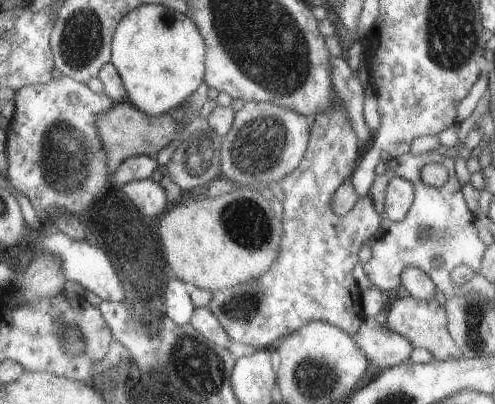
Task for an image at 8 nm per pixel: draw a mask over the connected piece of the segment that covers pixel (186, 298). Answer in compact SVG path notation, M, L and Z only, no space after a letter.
M178 279L167 282L164 297L165 314L180 326L188 324L192 318L195 309L190 299L192 290L193 286Z

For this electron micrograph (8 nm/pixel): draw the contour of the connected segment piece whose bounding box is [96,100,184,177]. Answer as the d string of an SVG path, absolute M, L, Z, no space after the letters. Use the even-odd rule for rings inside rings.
M122 100L115 103L114 106L104 114L98 116L96 128L99 139L103 144L107 156L107 172L111 177L127 158L158 154L164 146L168 146L172 140L179 135L183 135L183 125L170 114L164 113L160 116L150 116L136 107L133 107L128 101Z

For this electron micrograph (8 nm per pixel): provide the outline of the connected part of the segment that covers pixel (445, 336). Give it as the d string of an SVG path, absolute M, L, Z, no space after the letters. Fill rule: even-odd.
M401 291L400 297L393 303L387 313L386 328L405 336L414 349L416 347L428 349L433 358L439 361L452 361L463 356L463 352L448 332L445 308L440 306L435 298L419 301Z

